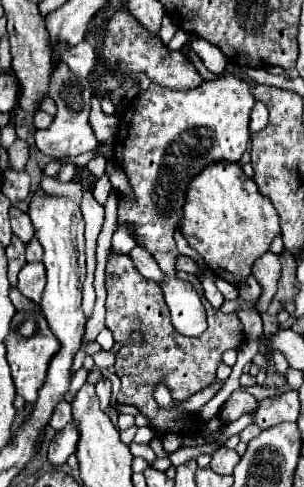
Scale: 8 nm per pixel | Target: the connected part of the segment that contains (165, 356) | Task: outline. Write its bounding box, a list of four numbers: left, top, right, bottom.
[105,256,245,438]

